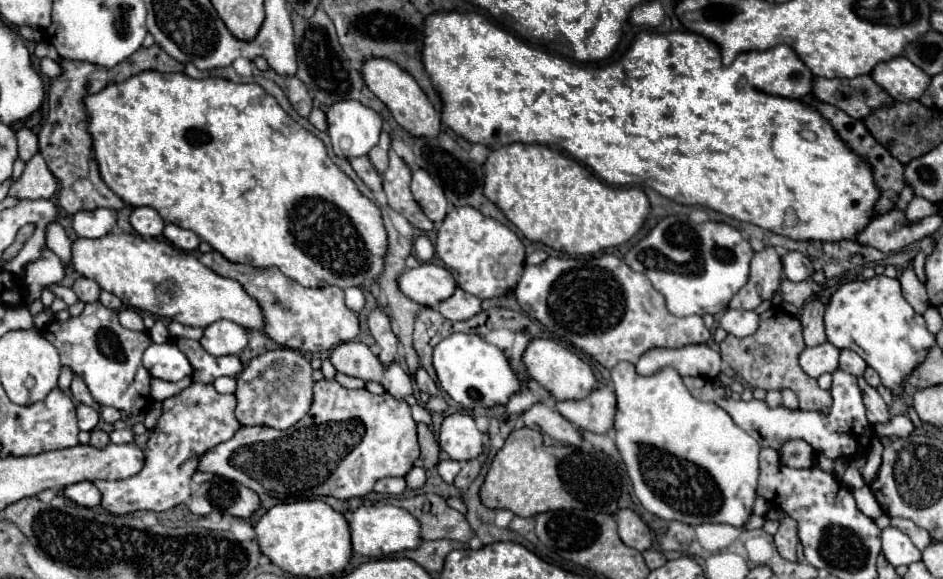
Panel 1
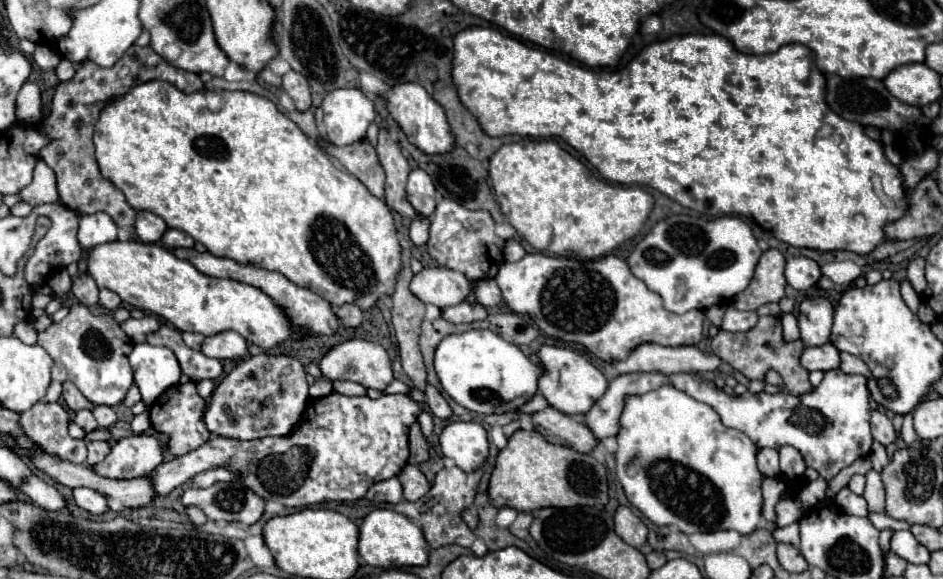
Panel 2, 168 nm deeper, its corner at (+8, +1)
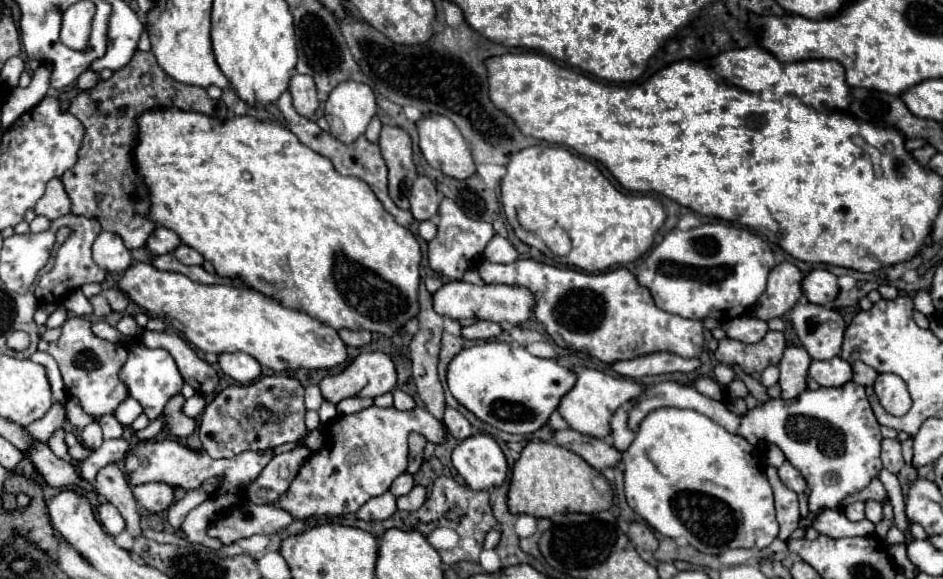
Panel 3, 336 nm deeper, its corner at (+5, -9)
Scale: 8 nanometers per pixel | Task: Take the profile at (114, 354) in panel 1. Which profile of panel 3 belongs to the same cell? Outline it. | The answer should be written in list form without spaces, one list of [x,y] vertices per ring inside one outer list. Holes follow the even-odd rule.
[[[79,316],[69,318],[61,328],[59,340],[51,342],[47,352],[57,360],[67,390],[71,392],[71,396],[79,398],[79,402],[87,414],[91,414],[95,418],[113,414],[117,410],[117,406],[127,398],[127,394],[129,394],[127,386],[117,376],[121,366],[125,364],[127,350],[123,346],[117,346],[113,342],[93,336],[91,322],[87,318],[79,318]]]

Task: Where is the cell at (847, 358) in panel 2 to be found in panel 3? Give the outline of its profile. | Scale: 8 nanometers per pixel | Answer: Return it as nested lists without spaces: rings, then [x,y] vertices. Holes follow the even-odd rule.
[[[863,362],[853,364],[853,382],[861,384],[861,386],[871,386],[875,380],[877,380],[877,372],[871,366],[867,366]]]

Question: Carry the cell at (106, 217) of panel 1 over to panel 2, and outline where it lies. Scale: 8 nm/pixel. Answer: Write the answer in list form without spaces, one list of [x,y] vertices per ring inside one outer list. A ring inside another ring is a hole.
[[[96,212],[80,218],[78,242],[84,250],[112,240],[116,240],[116,224],[110,220],[110,216],[106,216],[104,212]]]

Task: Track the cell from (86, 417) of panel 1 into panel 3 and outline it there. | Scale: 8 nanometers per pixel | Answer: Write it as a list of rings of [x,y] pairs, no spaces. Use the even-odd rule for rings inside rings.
[[[97,422],[89,424],[87,428],[83,428],[81,432],[81,442],[89,448],[89,450],[95,450],[97,446],[101,446],[103,442],[103,434],[101,434],[101,426]]]

